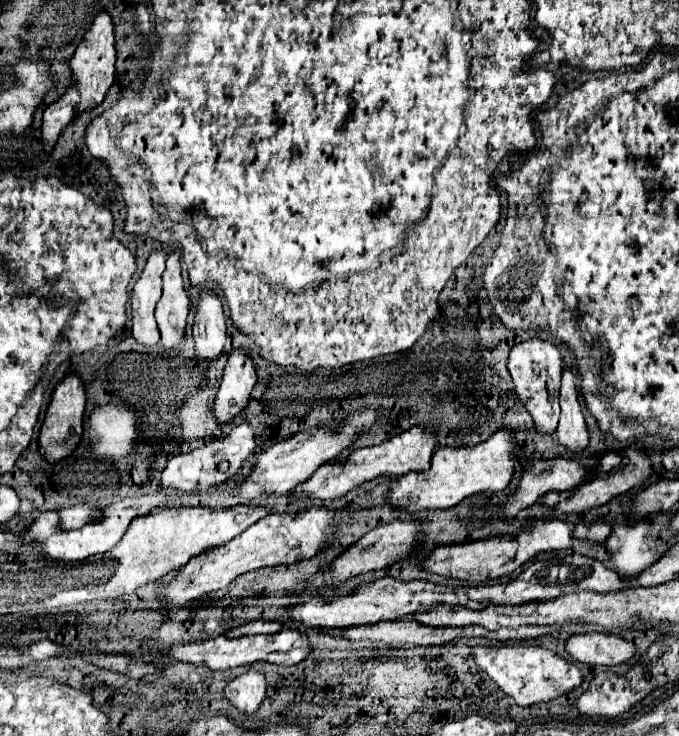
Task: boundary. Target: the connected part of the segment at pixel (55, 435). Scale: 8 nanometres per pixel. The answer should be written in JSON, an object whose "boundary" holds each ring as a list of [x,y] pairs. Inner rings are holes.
{"boundary":[[[76,373],[66,375],[64,381],[58,383],[56,389],[54,389],[54,393],[52,393],[52,401],[50,401],[50,407],[48,407],[44,425],[42,425],[42,429],[40,429],[40,453],[42,453],[50,463],[68,457],[68,455],[76,449],[76,445],[78,445],[78,441],[80,441],[80,437],[82,437],[84,403],[86,403],[84,383],[82,383],[80,375],[76,375]]]}

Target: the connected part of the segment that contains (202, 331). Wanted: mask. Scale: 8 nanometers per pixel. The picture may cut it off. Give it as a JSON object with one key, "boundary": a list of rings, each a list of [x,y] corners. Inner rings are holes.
{"boundary":[[[204,291],[198,299],[194,319],[194,341],[198,357],[216,359],[222,353],[226,339],[226,323],[222,301],[214,291]]]}

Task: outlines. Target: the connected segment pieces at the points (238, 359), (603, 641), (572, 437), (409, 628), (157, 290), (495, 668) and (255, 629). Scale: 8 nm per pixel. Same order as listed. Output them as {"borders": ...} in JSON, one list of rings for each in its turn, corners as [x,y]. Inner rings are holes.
{"borders":[[[[242,349],[230,351],[222,375],[220,391],[214,401],[218,423],[230,421],[240,409],[248,405],[254,383],[256,383],[256,367],[252,357]]],[[[576,633],[566,639],[566,651],[572,659],[582,663],[618,665],[636,653],[634,645],[612,633]]],[[[564,367],[564,371],[562,371],[560,407],[562,407],[562,415],[560,415],[560,423],[556,429],[556,437],[572,453],[578,453],[578,451],[586,449],[586,445],[588,445],[588,427],[584,421],[582,405],[580,405],[576,375],[568,367]]],[[[398,619],[398,621],[380,621],[374,625],[356,625],[356,627],[344,627],[344,629],[318,629],[324,635],[330,637],[344,637],[350,641],[382,641],[386,645],[444,645],[452,643],[456,639],[454,629],[438,629],[438,627],[426,627],[416,621]]],[[[154,249],[146,261],[146,267],[136,281],[130,303],[132,303],[132,335],[142,345],[156,345],[160,333],[154,321],[154,307],[162,293],[162,271],[166,263],[166,253]]],[[[496,645],[496,647],[470,647],[474,661],[488,673],[488,677],[510,695],[520,707],[530,707],[534,703],[552,701],[554,697],[578,687],[582,683],[582,673],[578,667],[554,651],[538,645]]],[[[252,621],[252,623],[246,623],[246,625],[240,625],[236,629],[230,629],[226,631],[228,637],[242,637],[242,635],[258,635],[258,633],[276,633],[280,631],[282,625],[278,621]]]]}

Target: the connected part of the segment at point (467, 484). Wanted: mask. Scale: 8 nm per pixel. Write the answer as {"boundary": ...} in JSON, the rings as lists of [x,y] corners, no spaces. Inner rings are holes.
{"boundary":[[[512,427],[498,429],[490,439],[474,447],[438,447],[432,455],[432,465],[428,471],[408,473],[396,479],[390,487],[390,503],[396,507],[406,507],[408,511],[418,509],[448,509],[458,505],[464,497],[480,491],[502,491],[512,481],[516,471],[514,451],[518,443],[514,439],[516,431]]]}

